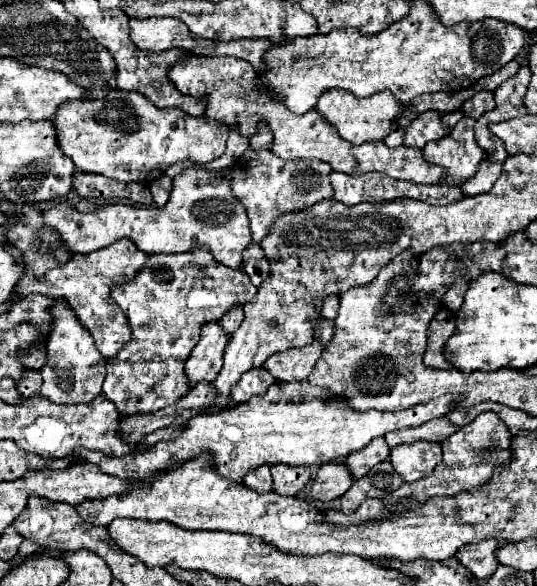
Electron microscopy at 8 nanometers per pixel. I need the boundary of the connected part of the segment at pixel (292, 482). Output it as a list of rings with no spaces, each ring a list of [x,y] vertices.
[[[273,465],[273,491],[285,497],[301,493],[311,483],[311,469],[303,467],[289,467],[289,465]]]

